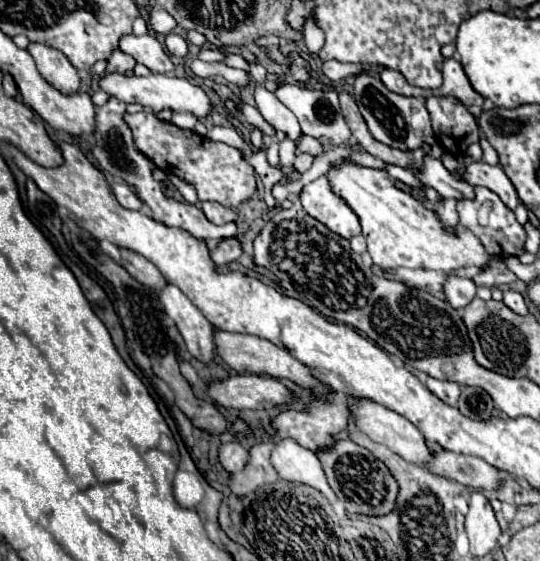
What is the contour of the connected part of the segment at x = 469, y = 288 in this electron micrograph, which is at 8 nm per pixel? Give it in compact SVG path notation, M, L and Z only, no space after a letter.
M450 275L444 285L444 293L454 309L464 309L476 297L476 285L472 283L472 279Z

